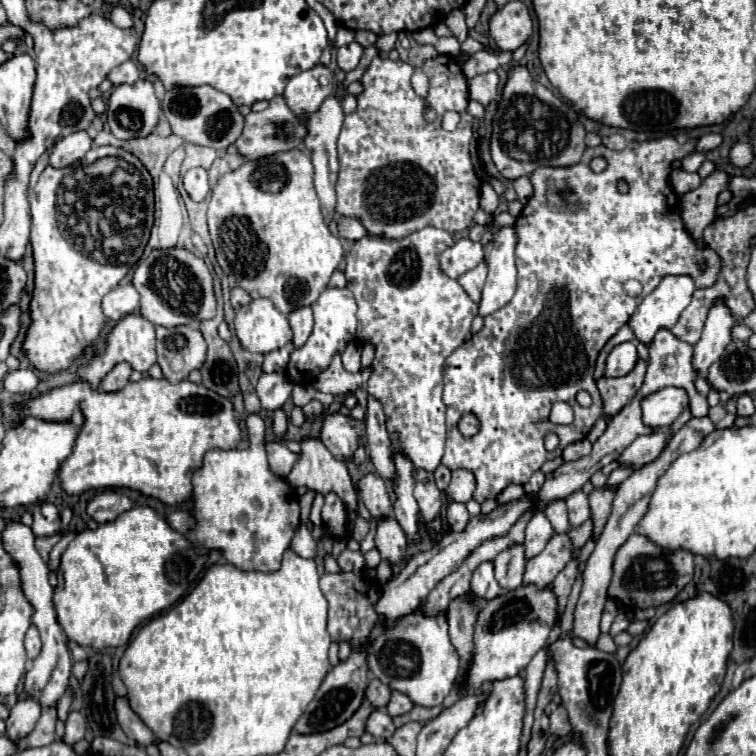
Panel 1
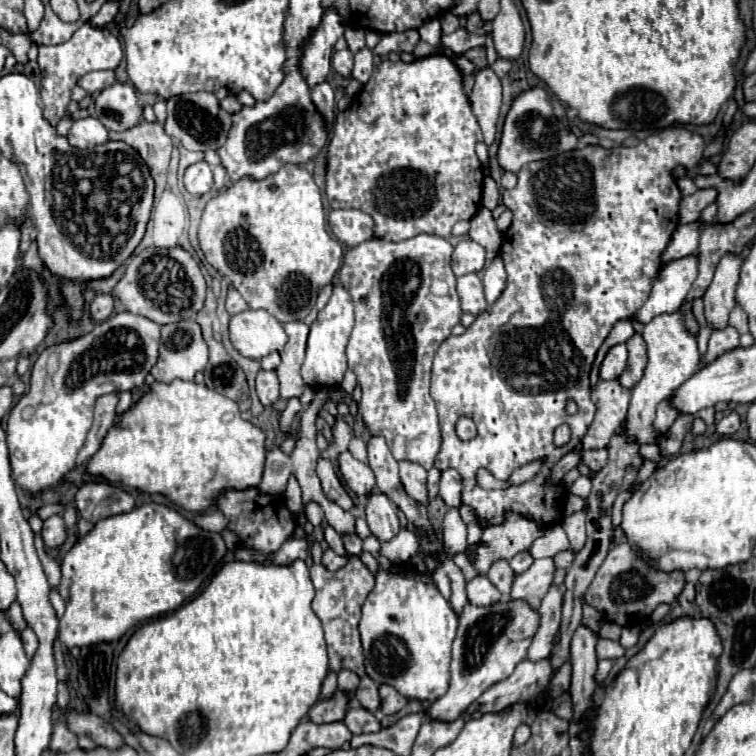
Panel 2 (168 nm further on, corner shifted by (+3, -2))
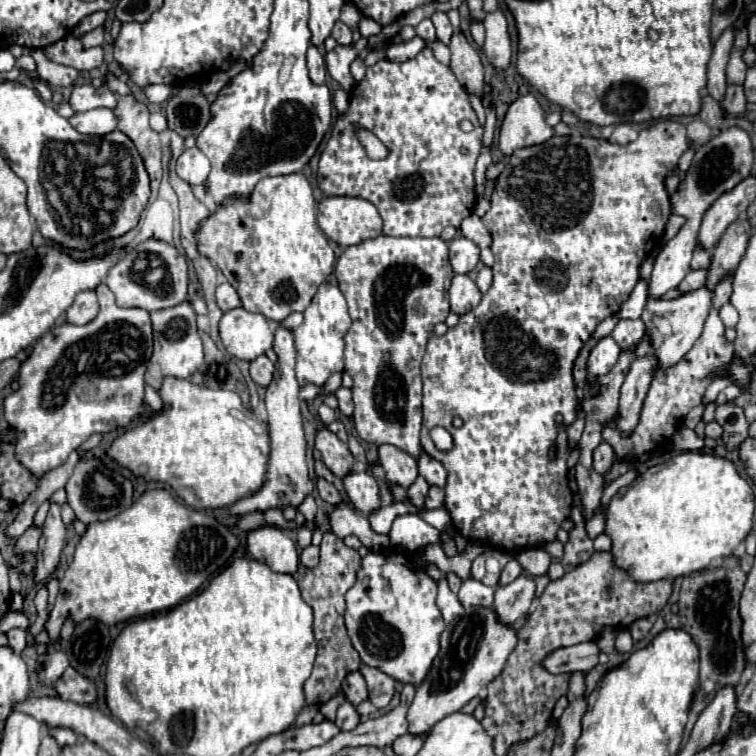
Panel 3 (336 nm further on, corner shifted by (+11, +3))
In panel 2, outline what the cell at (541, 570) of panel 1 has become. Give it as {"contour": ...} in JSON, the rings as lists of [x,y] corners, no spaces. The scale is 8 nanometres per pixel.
{"contour":[[[553,557],[535,559],[535,563],[521,575],[515,577],[511,597],[513,599],[525,599],[533,609],[541,605],[541,599],[549,591],[555,575],[555,561]]]}

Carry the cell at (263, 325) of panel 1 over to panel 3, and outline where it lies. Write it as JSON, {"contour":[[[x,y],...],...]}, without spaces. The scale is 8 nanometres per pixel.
{"contour":[[[233,308],[223,314],[219,336],[231,356],[251,362],[271,348],[273,324],[269,324],[261,314],[247,312],[245,308]]]}

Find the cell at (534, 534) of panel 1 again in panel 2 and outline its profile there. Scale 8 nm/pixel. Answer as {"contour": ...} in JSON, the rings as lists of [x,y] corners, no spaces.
{"contour":[[[523,551],[523,553],[517,553],[511,561],[509,561],[509,565],[513,567],[513,571],[519,575],[519,573],[523,573],[523,571],[527,571],[529,567],[531,567],[531,563],[533,563],[533,557],[531,557],[531,553],[529,551]]]}

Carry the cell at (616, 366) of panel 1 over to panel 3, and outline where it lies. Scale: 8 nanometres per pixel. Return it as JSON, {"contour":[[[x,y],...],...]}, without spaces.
{"contour":[[[607,336],[607,338],[601,338],[601,342],[597,342],[597,346],[591,350],[591,354],[589,354],[589,362],[587,362],[587,374],[591,376],[591,378],[599,378],[599,376],[603,376],[603,374],[607,374],[613,366],[615,366],[615,362],[617,362],[617,358],[619,358],[619,346],[617,346],[617,342],[611,338],[611,336]]]}

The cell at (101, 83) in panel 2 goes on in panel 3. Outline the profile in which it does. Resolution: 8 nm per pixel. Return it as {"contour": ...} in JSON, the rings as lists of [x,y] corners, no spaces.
{"contour":[[[33,50],[31,56],[37,62],[39,78],[45,80],[47,84],[51,84],[51,86],[73,86],[79,80],[79,72],[75,68],[61,66],[61,64],[55,64],[55,62],[47,60],[43,50]]]}

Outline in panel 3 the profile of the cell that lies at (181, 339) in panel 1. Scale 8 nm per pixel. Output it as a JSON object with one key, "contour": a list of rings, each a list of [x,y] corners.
{"contour":[[[187,300],[173,308],[151,312],[151,322],[153,322],[153,334],[155,334],[155,348],[147,366],[145,382],[151,388],[159,390],[161,382],[167,376],[187,380],[203,364],[203,344],[195,326],[195,310]]]}

